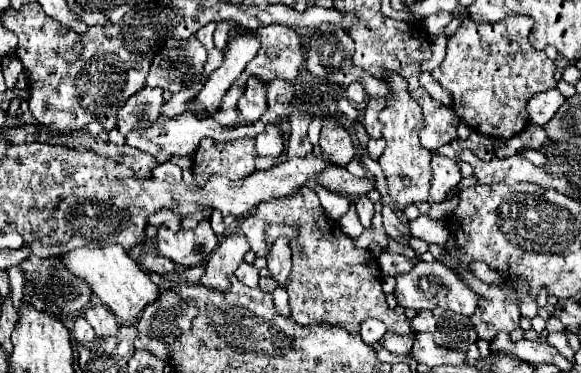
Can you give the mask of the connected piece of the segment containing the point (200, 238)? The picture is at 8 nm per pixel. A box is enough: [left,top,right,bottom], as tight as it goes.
[158,220,218,268]

